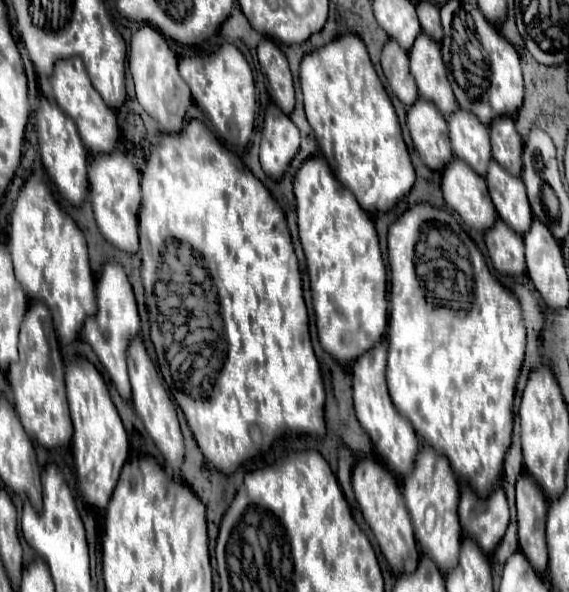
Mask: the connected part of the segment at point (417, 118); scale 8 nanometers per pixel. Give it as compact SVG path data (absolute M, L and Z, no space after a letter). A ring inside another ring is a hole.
M418 98L408 108L408 128L416 152L430 170L442 170L454 158L448 142L448 124L434 102Z

